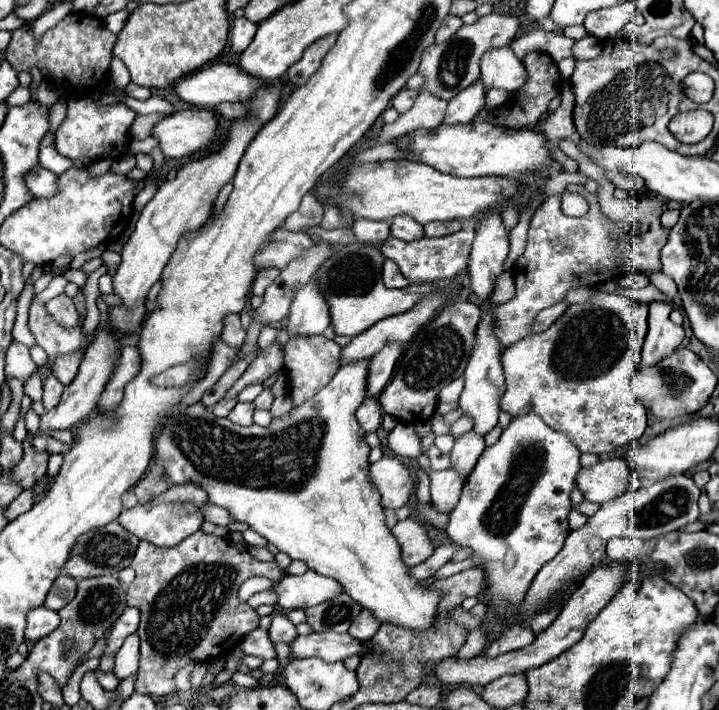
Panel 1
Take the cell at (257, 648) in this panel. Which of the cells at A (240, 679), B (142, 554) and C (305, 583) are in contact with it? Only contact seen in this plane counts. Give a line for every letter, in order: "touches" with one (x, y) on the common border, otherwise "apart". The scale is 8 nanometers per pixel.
A: apart
B: touches (246, 634)
C: apart

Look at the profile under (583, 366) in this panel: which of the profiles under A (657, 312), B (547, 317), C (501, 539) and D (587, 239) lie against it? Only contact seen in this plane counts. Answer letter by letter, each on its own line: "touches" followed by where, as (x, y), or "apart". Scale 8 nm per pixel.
A: touches (647, 324)
B: touches (552, 324)
C: touches (552, 428)
D: touches (517, 341)

